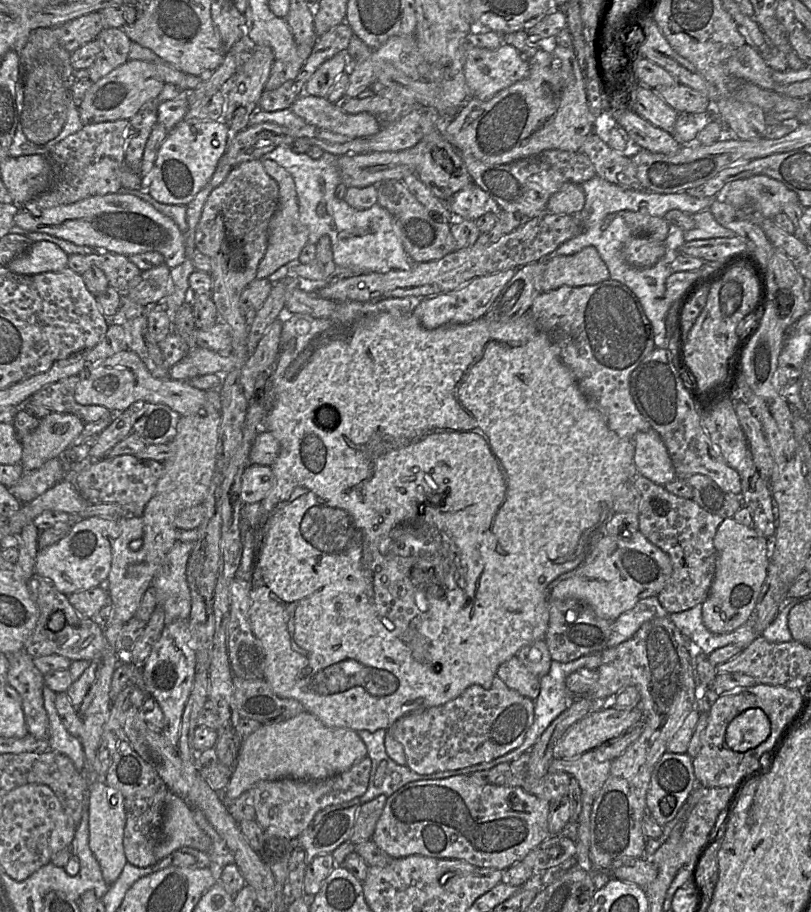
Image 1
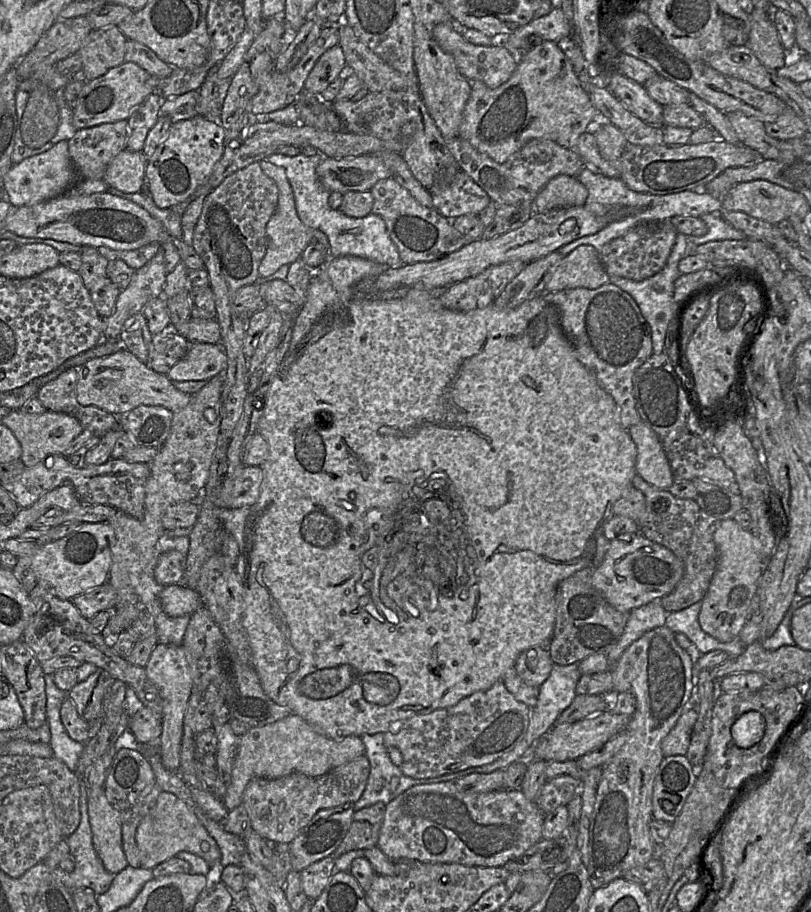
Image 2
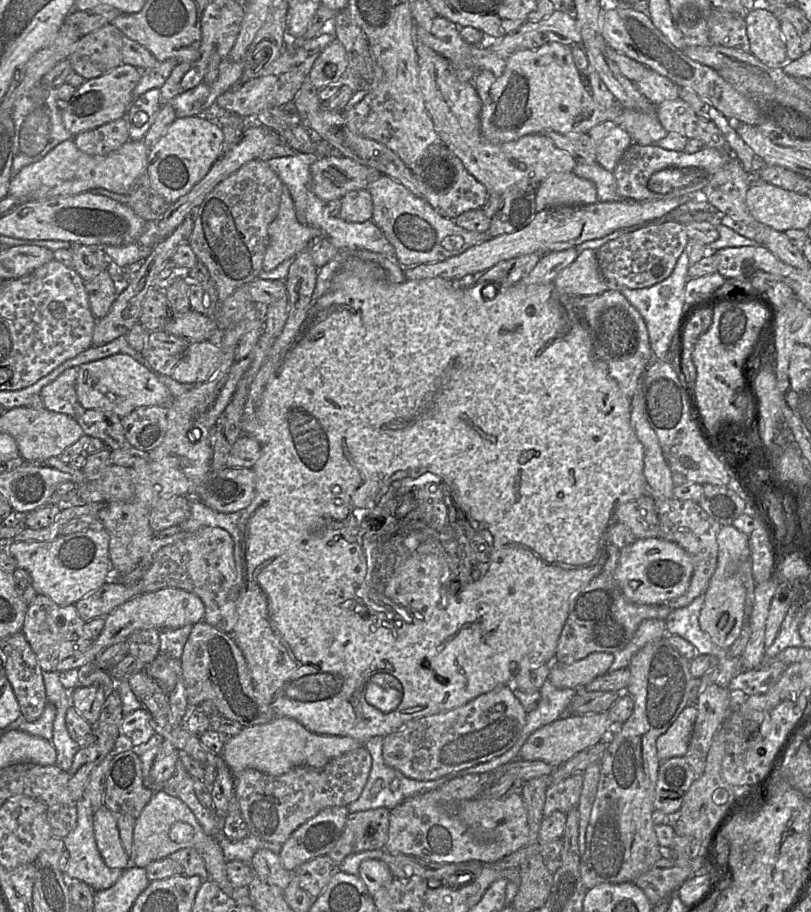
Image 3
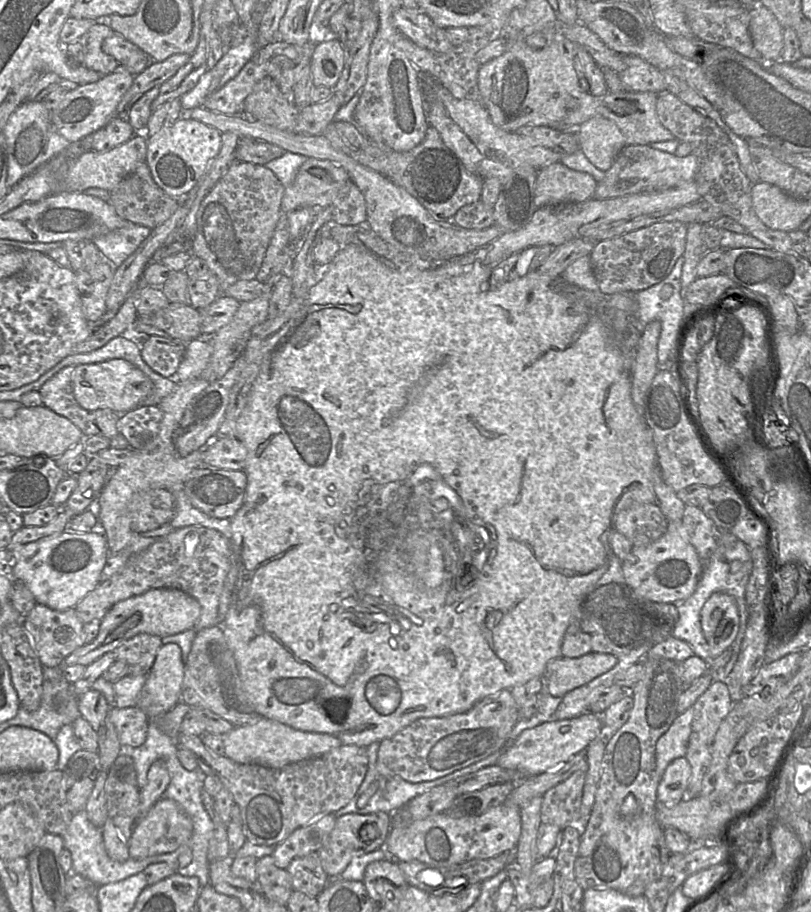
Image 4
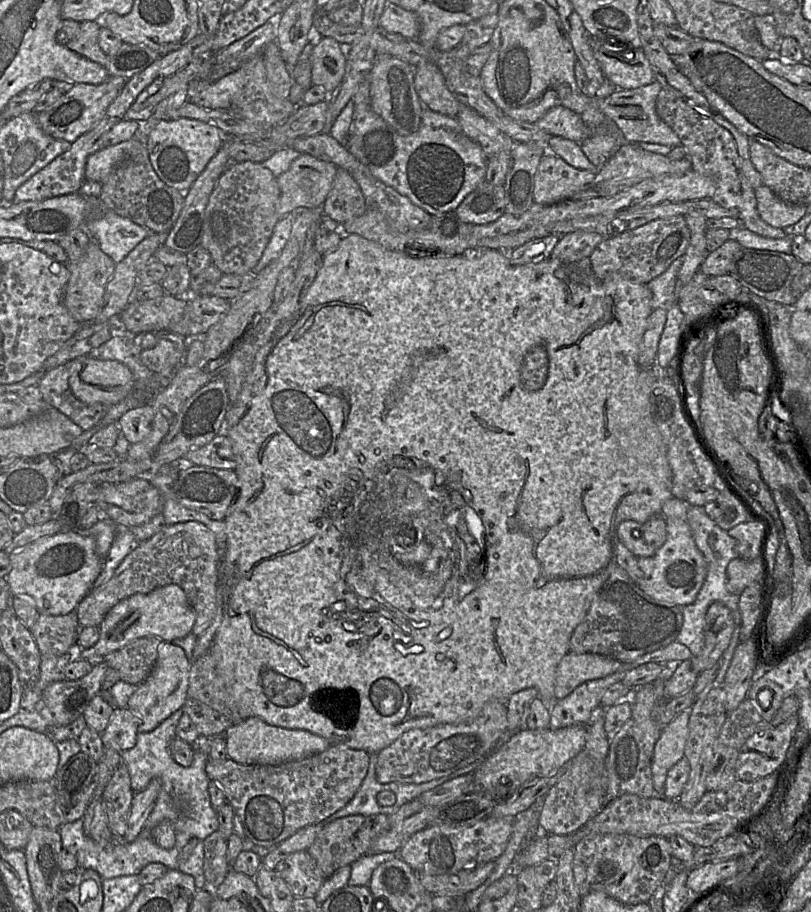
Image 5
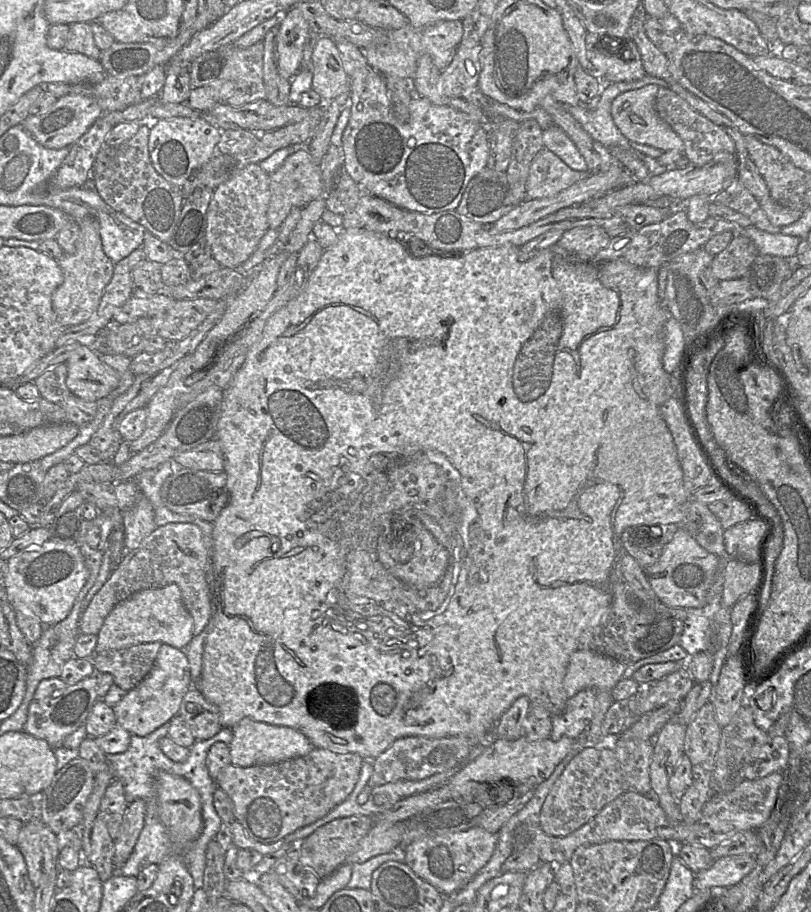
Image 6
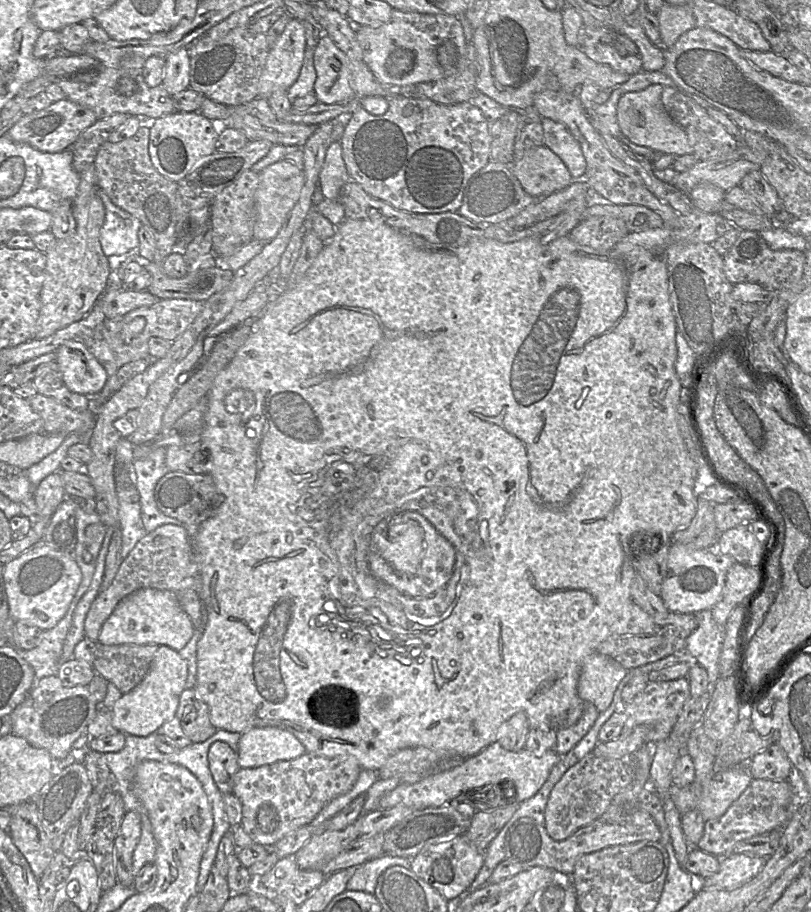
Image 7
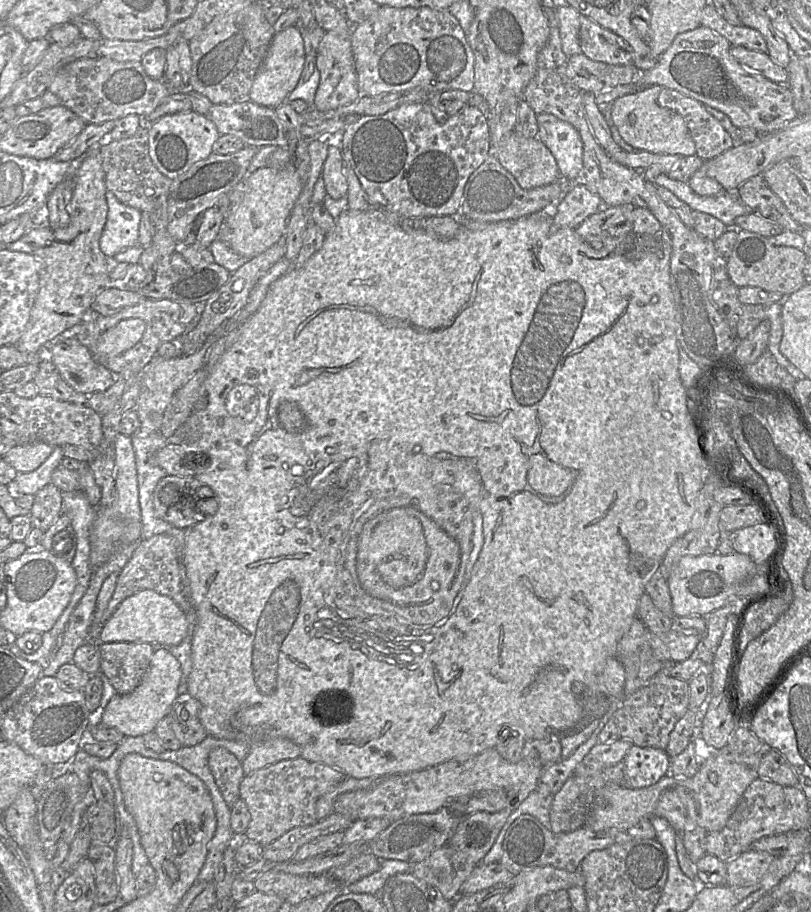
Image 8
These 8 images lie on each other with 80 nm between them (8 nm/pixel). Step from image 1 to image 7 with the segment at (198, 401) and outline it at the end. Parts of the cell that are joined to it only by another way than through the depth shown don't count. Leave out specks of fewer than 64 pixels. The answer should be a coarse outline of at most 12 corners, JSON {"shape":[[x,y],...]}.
{"shape":[[80,340],[66,341],[55,362],[70,391],[100,394],[107,371]]}

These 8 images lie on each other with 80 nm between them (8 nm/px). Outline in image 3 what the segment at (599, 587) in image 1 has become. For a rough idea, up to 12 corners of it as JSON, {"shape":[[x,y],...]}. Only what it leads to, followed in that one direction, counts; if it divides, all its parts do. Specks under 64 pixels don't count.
{"shape":[[637,539],[614,579],[631,602],[685,593],[693,569],[678,544]]}

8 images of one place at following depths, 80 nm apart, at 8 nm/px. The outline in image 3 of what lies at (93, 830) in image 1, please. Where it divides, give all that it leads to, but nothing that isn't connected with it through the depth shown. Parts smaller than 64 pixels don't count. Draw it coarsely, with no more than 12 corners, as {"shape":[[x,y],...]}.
{"shape":[[105,805],[94,811],[97,848],[109,868],[127,868],[117,821]]}

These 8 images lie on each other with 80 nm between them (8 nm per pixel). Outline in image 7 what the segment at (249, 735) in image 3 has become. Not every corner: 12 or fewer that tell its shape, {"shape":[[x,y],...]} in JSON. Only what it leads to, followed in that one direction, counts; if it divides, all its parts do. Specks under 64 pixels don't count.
{"shape":[[277,727],[241,734],[240,768],[257,768],[306,753]]}

